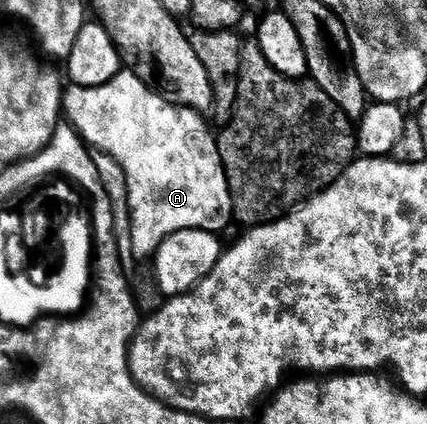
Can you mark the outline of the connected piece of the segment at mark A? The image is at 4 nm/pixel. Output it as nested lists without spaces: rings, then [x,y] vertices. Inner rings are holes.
[[[122,70],[105,85],[100,85],[97,88],[66,87],[63,92],[63,116],[86,145],[92,146],[96,151],[106,152],[122,167],[122,172],[127,180],[127,190],[129,191],[128,247],[133,248],[135,255],[152,257],[158,246],[169,235],[175,234],[177,231],[207,231],[221,234],[224,228],[231,224],[233,220],[233,199],[229,193],[229,183],[225,178],[225,167],[221,165],[221,155],[217,149],[217,136],[214,133],[209,133],[209,128],[205,125],[204,118],[201,117],[204,115],[200,111],[183,108],[179,104],[174,104],[172,100],[166,100],[160,91],[154,90],[150,85],[143,83],[134,72]]]

